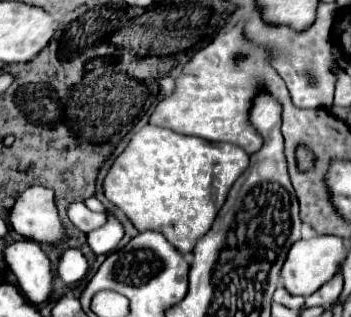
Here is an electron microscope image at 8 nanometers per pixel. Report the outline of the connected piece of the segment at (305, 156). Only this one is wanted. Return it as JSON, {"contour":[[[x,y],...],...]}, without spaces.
{"contour":[[[299,145],[299,147],[297,147],[295,157],[297,157],[297,167],[299,167],[299,171],[311,169],[311,165],[315,163],[315,155],[313,155],[305,145]]]}

